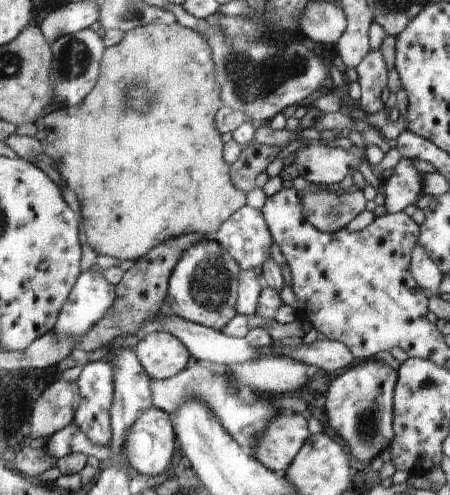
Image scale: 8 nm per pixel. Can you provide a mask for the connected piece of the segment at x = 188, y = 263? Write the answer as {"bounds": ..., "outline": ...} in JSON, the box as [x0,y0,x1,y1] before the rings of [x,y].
{"bounds":[168,240,241,331],"outline":[[[211,240],[192,246],[178,262],[170,282],[168,302],[177,315],[192,322],[223,331],[237,316],[241,268],[221,243]]]}

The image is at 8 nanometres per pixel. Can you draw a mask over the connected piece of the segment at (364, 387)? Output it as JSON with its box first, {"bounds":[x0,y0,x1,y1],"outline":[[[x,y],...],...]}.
{"bounds":[324,358,398,462],"outline":[[[376,358],[363,360],[352,366],[344,374],[335,378],[325,395],[324,413],[328,416],[328,426],[350,447],[354,460],[369,462],[390,447],[396,436],[393,431],[393,398],[396,390],[398,371]]]}

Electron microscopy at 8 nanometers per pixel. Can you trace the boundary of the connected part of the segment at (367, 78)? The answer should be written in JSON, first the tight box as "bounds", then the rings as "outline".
{"bounds":[358,48,388,116],"outline":[[[380,48],[370,50],[358,67],[358,85],[361,89],[359,110],[366,116],[380,112],[385,108],[381,102],[381,95],[387,86],[388,69]]]}

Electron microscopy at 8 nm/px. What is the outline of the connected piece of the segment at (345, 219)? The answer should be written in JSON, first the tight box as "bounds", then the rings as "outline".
{"bounds":[292,174,367,234],"outline":[[[301,174],[292,183],[292,189],[300,195],[306,219],[321,232],[334,234],[345,229],[366,210],[367,200],[363,190],[338,196],[304,180]]]}

